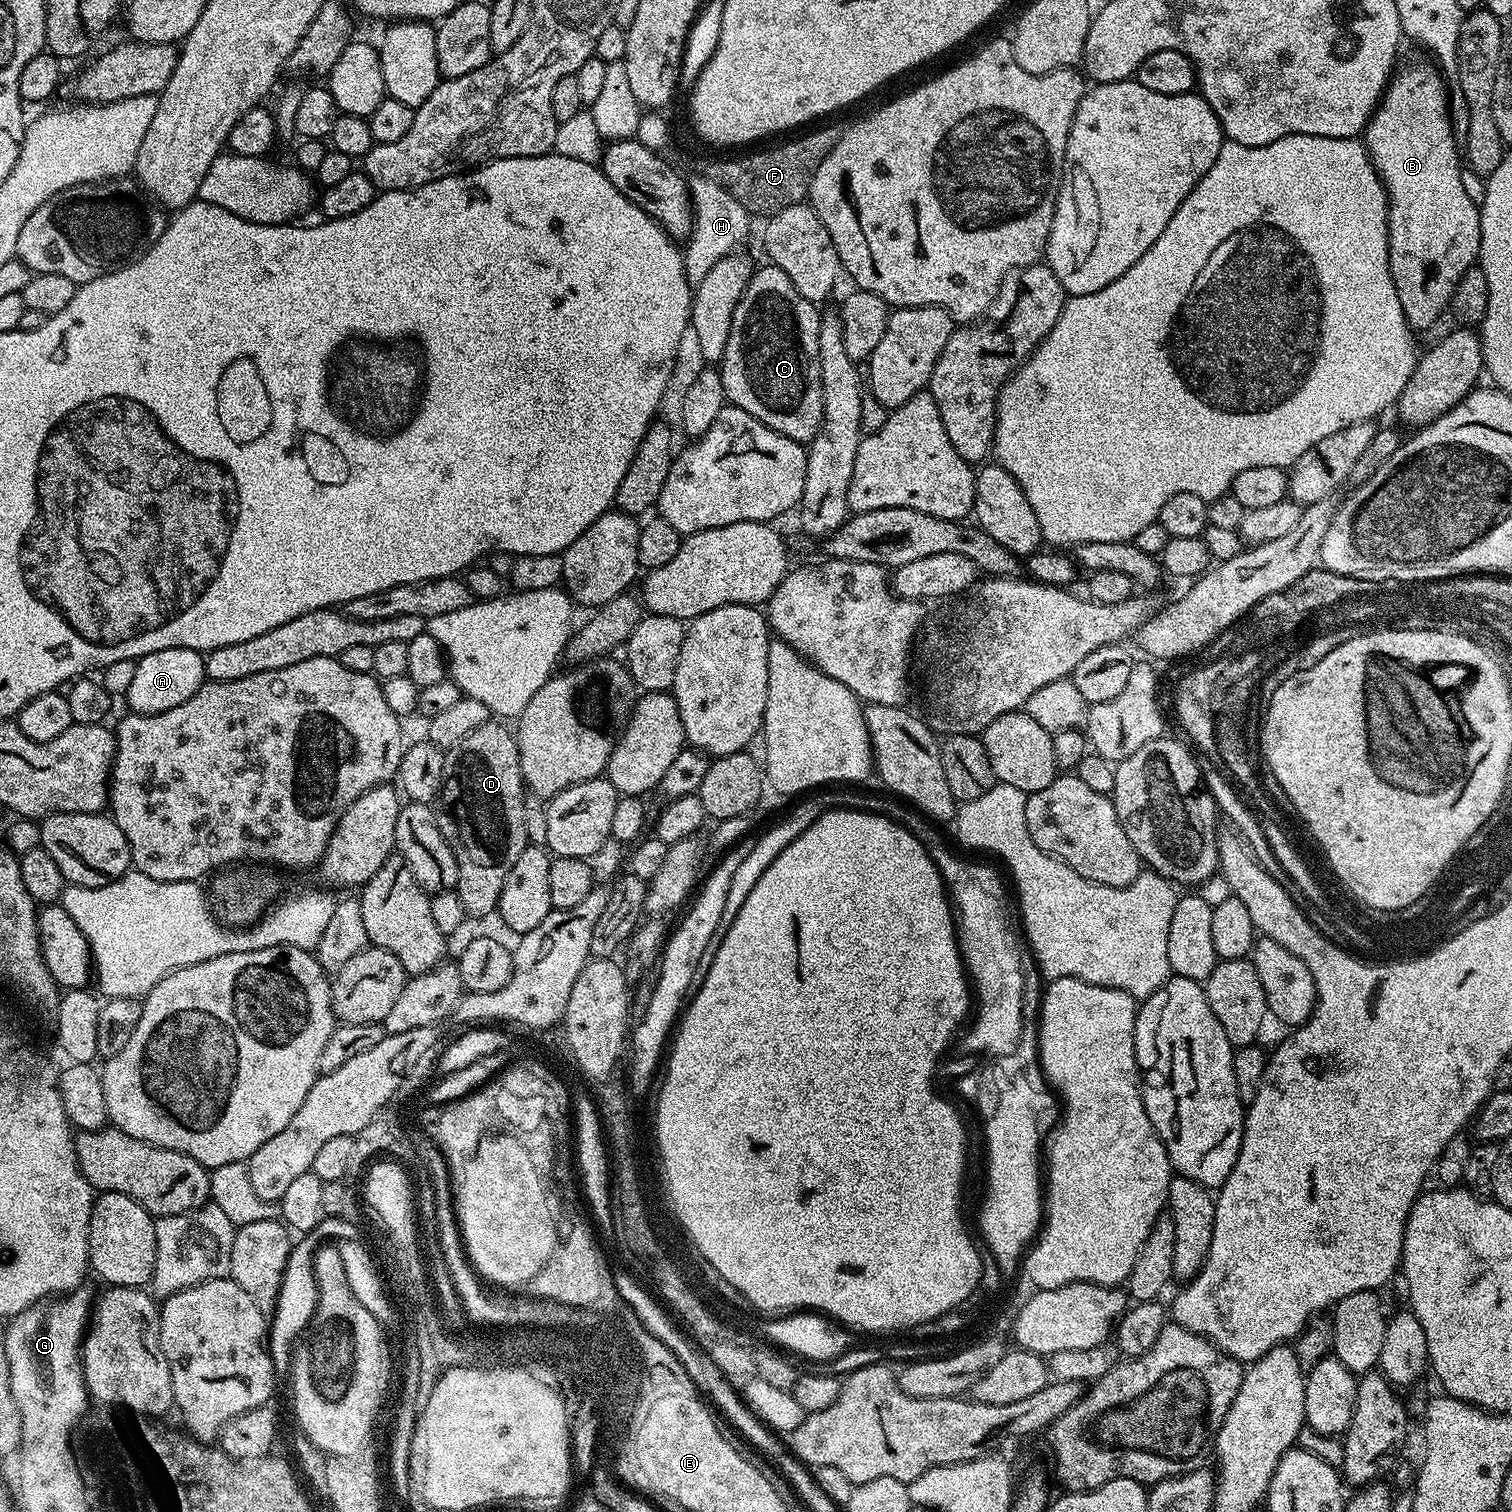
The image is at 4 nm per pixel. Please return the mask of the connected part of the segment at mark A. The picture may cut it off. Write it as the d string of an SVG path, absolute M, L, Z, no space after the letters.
M167 648L154 650L150 654L136 660L134 679L126 697L133 713L141 716L162 714L166 710L174 710L174 706L182 706L186 698L194 698L198 690L206 682L204 675L204 656L189 648Z

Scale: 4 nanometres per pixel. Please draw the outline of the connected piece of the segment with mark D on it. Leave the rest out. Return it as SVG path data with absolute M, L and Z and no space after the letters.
M489 722L478 726L474 734L462 738L462 742L445 751L442 786L434 804L438 830L442 830L458 862L458 882L454 890L469 917L488 916L491 912L493 915L497 911L506 874L510 874L510 866L518 862L518 854L522 854L522 850L529 845L524 813L526 789L522 778L518 742L513 729L503 728L500 724L503 723Z

